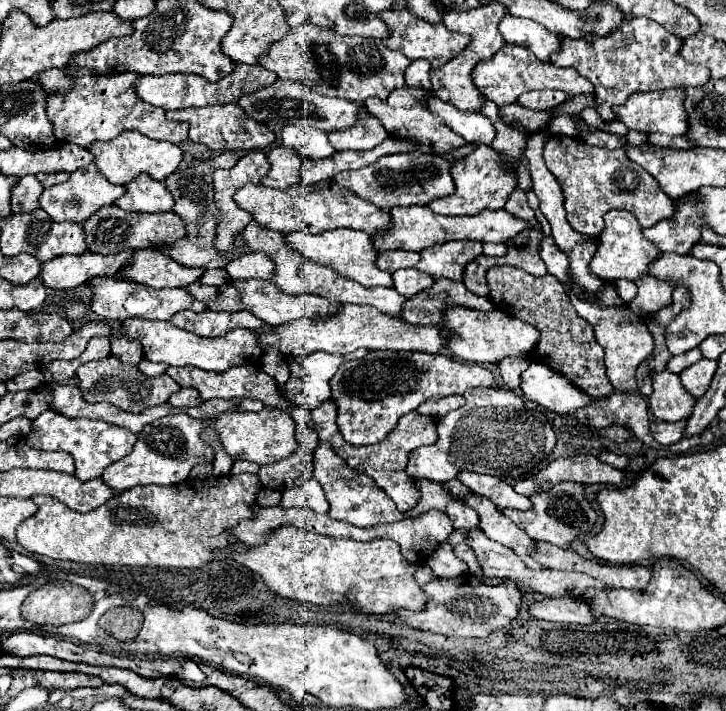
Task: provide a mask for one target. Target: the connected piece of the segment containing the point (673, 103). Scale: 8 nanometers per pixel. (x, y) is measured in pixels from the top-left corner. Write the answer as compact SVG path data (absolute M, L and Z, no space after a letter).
M665 89L635 93L627 103L615 107L619 119L641 133L665 133L685 135L687 133L687 111L683 107L685 89Z

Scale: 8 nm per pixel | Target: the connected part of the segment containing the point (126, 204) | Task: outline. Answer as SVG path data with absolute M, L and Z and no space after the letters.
M139 175L125 185L127 193L117 199L117 207L125 211L145 211L145 213L165 213L173 209L173 197L165 183L153 181L149 175Z

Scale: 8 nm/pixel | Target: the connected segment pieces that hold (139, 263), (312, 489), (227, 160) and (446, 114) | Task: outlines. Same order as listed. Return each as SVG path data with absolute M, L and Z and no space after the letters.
M139 249L129 259L127 267L121 269L121 275L129 281L135 281L153 289L165 289L165 287L175 289L175 287L187 287L199 281L199 275L203 275L203 269L183 267L157 249Z
M309 479L301 487L285 489L281 493L279 507L285 507L285 509L289 509L289 507L311 507L315 513L327 513L329 501L325 499L321 485L315 479Z
M235 151L221 153L219 157L215 157L215 169L221 169L221 167L233 167L237 161L239 161L239 153L235 153Z
M433 97L429 101L429 109L439 115L455 133L459 133L467 143L475 145L491 145L497 131L491 125L491 121L483 113L469 113L453 107L451 103L441 101L439 97Z

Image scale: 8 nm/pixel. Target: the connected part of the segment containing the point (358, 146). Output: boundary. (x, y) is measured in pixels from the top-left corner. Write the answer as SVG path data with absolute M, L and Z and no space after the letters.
M363 115L359 119L359 123L355 123L349 129L329 133L329 141L331 141L333 149L337 149L337 151L347 151L347 149L367 151L367 149L377 147L387 137L389 135L387 135L385 127L375 117L367 117L367 115Z

